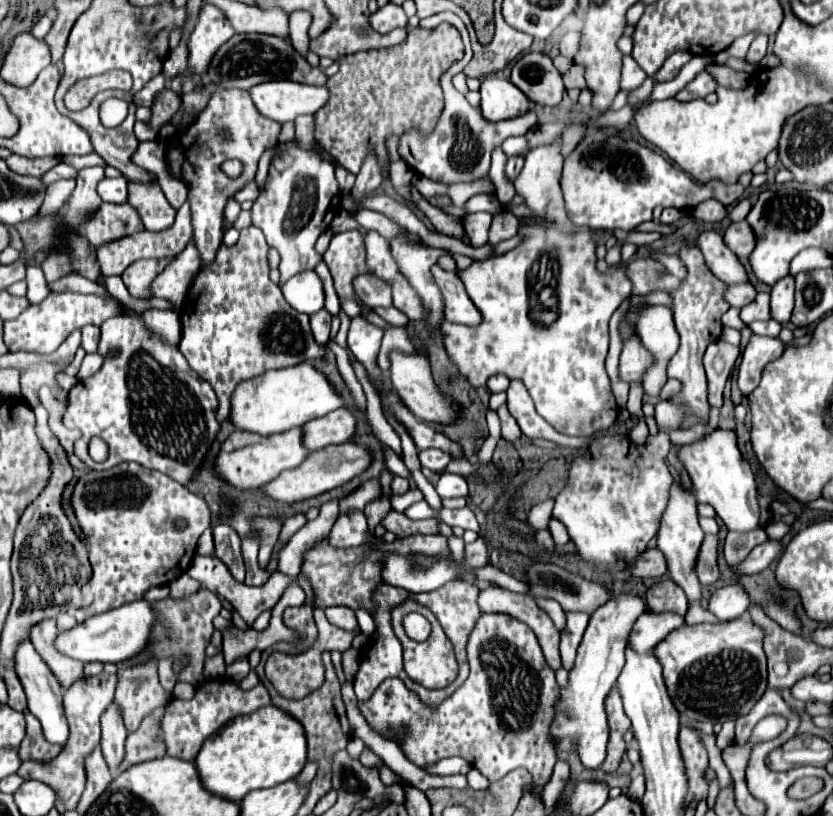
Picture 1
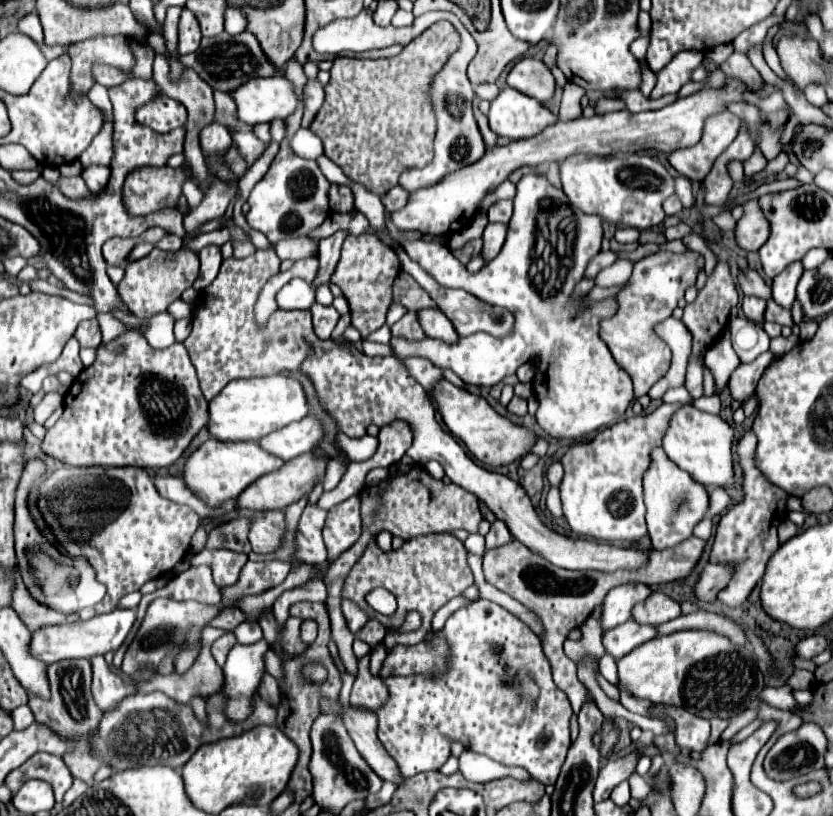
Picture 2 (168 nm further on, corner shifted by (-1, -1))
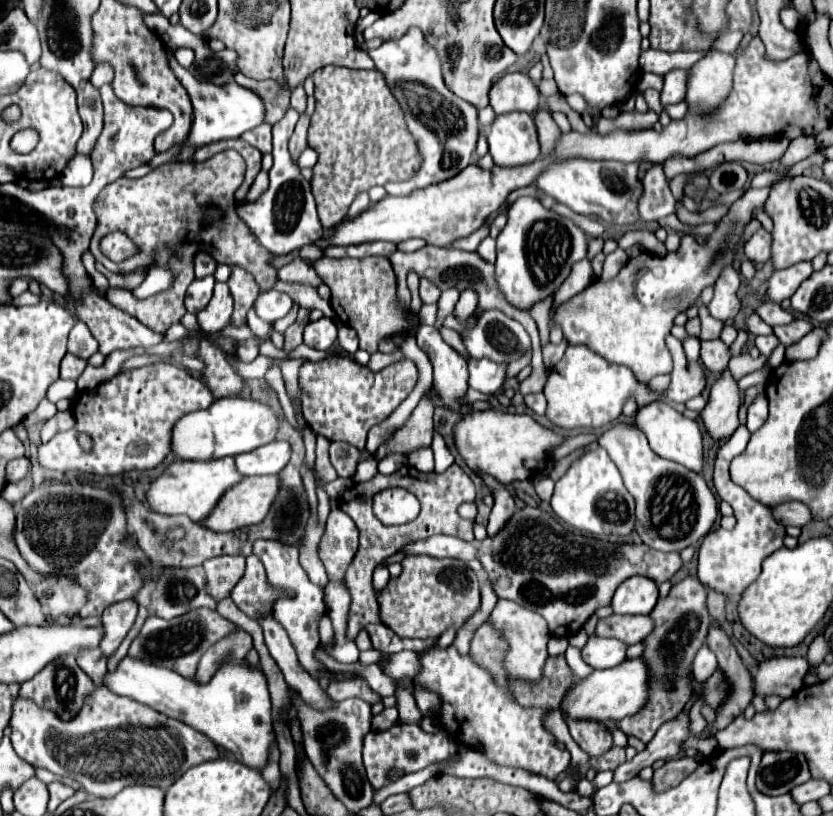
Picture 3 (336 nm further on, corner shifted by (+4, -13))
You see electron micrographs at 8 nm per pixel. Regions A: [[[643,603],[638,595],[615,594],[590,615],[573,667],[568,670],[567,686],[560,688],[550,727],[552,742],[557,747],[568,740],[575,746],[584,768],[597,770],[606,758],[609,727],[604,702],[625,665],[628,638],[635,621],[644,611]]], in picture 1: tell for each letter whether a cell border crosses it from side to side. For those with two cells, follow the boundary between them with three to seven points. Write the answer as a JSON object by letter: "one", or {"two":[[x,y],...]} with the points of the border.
{"A":"one"}

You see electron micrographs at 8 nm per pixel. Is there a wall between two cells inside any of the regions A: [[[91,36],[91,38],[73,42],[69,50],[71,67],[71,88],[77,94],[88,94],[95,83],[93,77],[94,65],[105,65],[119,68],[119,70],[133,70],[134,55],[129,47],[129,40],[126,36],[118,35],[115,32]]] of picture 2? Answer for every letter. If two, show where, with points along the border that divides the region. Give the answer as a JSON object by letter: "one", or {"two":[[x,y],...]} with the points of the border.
{"A":"one"}

